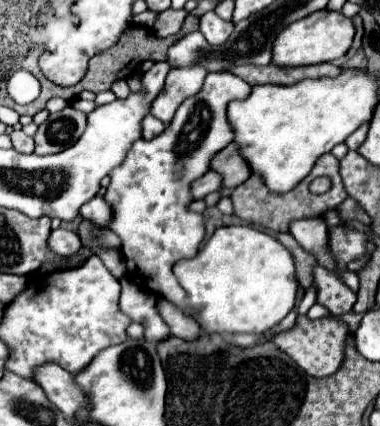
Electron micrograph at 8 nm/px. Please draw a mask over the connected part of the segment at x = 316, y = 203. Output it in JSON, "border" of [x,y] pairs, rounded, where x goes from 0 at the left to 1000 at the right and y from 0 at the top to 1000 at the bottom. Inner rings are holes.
{"border":[[[850,362],[824,399],[813,404],[808,418],[797,418],[771,446],[750,451],[750,455],[724,455],[713,451],[687,413],[676,408],[661,408],[639,432],[629,432],[629,441],[613,446],[608,455],[608,469],[613,469],[613,484],[618,484],[618,502],[650,521],[666,521],[666,526],[682,526],[692,535],[708,535],[708,540],[724,540],[724,545],[755,545],[761,540],[761,521],[766,516],[782,516],[782,512],[824,512],[824,507],[839,507],[850,502],[855,493],[871,493],[882,484],[892,484],[903,469],[913,465],[913,451],[903,441],[903,427],[897,427],[897,413],[892,413],[892,376],[876,366],[876,362]],[[839,413],[861,413],[871,418],[871,446],[845,455],[845,460],[829,460],[818,455],[808,441],[813,441],[813,427],[839,418]]]}

